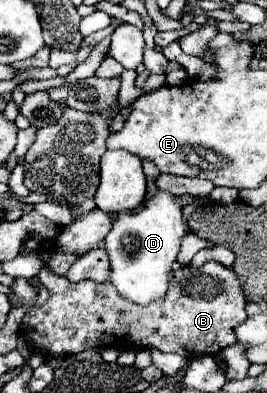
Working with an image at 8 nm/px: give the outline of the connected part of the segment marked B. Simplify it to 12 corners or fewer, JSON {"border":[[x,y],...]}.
{"border":[[221,263],[173,271],[137,307],[111,283],[39,271],[49,299],[23,323],[31,349],[75,355],[151,345],[217,355],[247,319]]}

